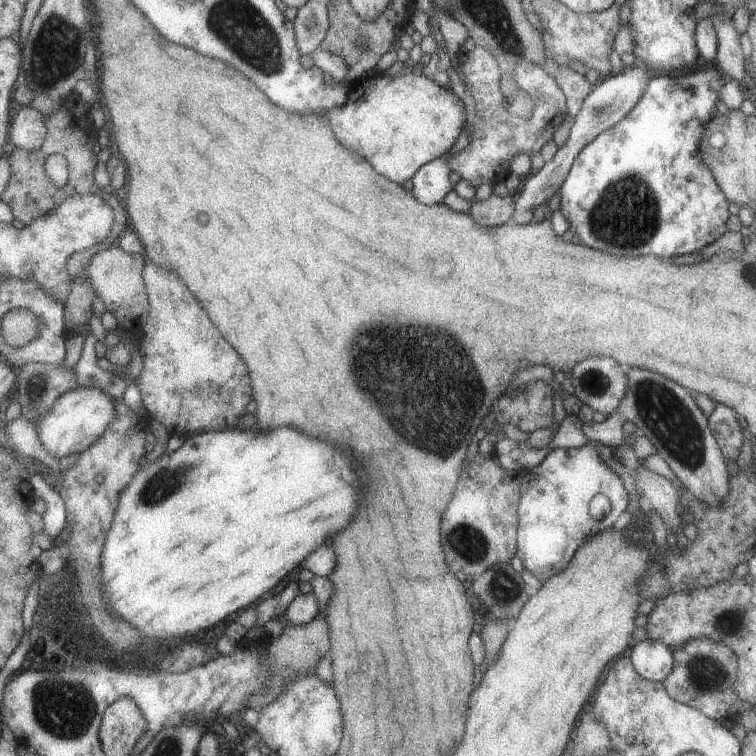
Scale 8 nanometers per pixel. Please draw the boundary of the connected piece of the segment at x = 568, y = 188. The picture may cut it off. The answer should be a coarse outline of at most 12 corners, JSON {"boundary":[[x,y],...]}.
{"boundary":[[654,75],[559,188],[580,243],[672,259],[726,232],[699,158],[726,78]]}

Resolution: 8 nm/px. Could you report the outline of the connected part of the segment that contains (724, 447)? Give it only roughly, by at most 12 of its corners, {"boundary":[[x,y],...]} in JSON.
{"boundary":[[718,403],[707,416],[724,460],[735,467],[744,440],[737,416]]}

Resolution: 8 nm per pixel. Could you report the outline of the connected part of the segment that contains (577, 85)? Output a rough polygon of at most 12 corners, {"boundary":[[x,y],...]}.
{"boundary":[[569,65],[539,66],[555,80],[574,118],[593,87]]}

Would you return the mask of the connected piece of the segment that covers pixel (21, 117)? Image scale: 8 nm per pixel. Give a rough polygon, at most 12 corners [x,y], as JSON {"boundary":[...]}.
{"boundary":[[30,105],[11,124],[11,146],[44,146],[46,117]]}

